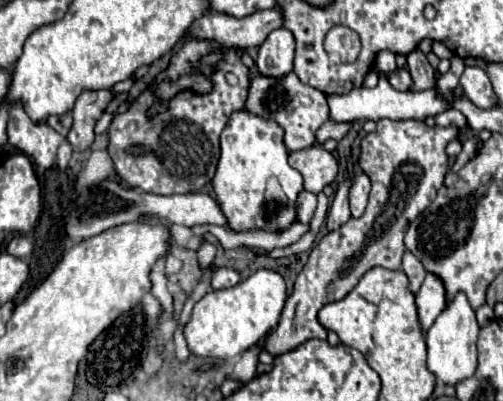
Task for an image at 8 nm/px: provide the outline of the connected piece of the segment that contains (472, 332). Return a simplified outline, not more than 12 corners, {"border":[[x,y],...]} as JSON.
{"border":[[458,292],[426,332],[428,370],[456,384],[476,370],[480,326]]}

